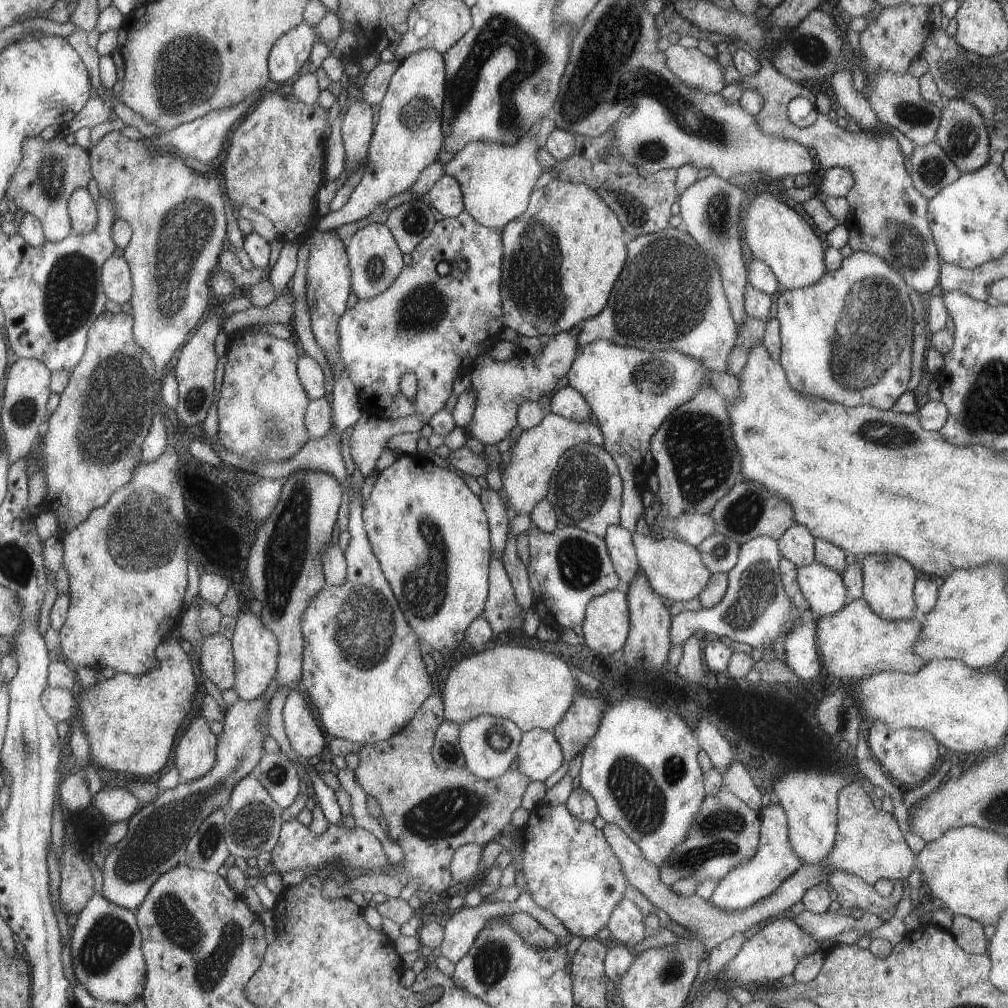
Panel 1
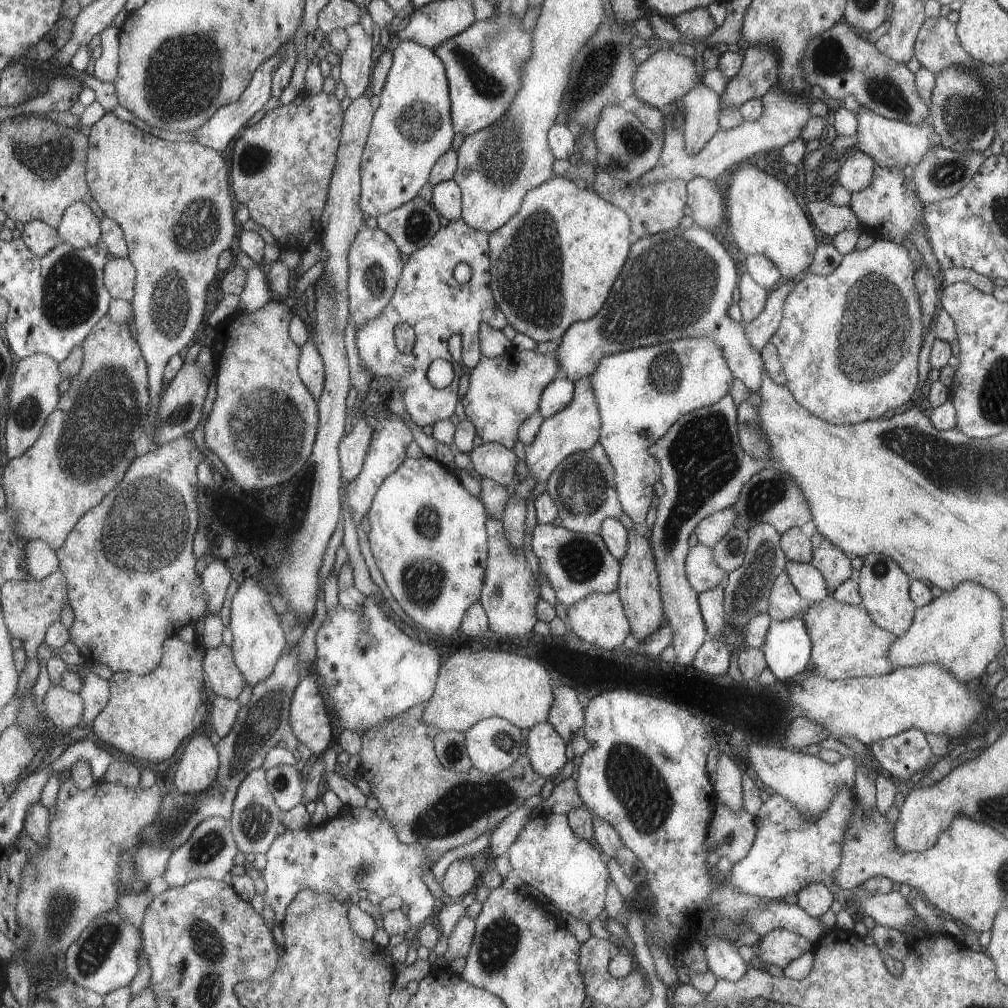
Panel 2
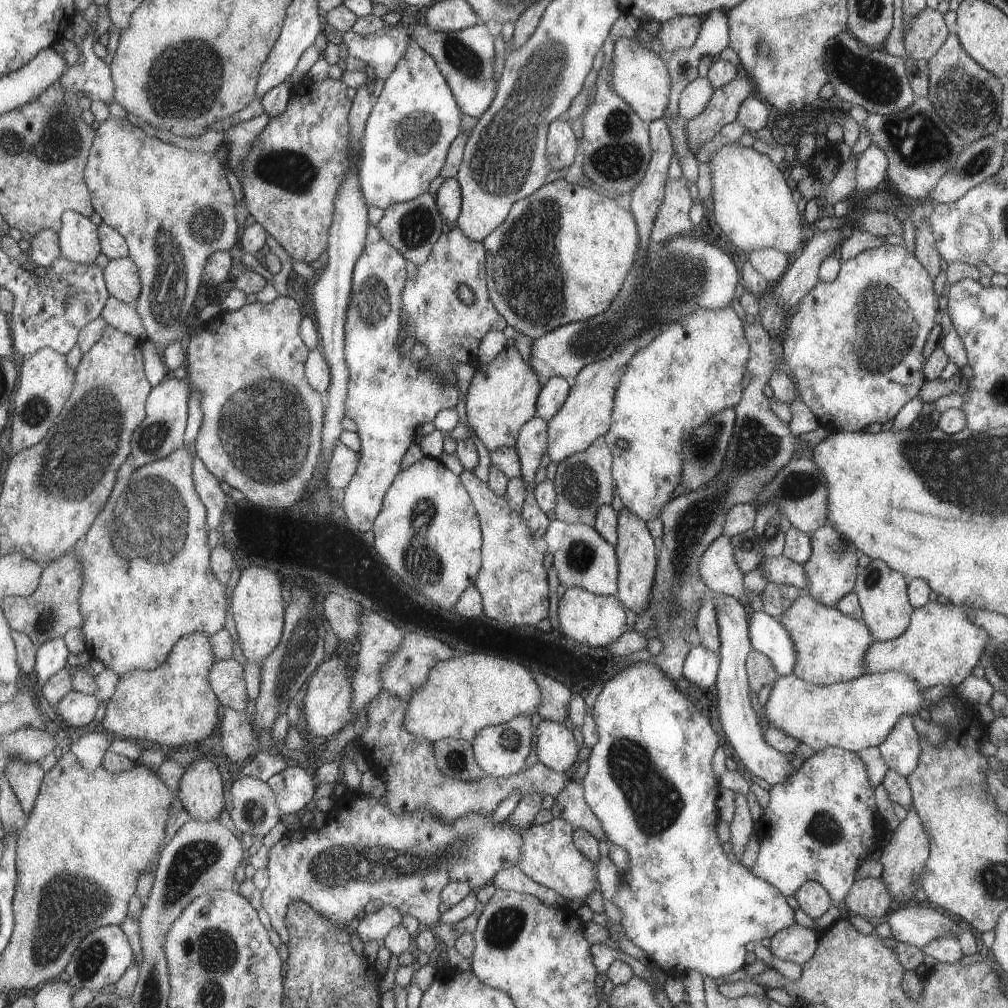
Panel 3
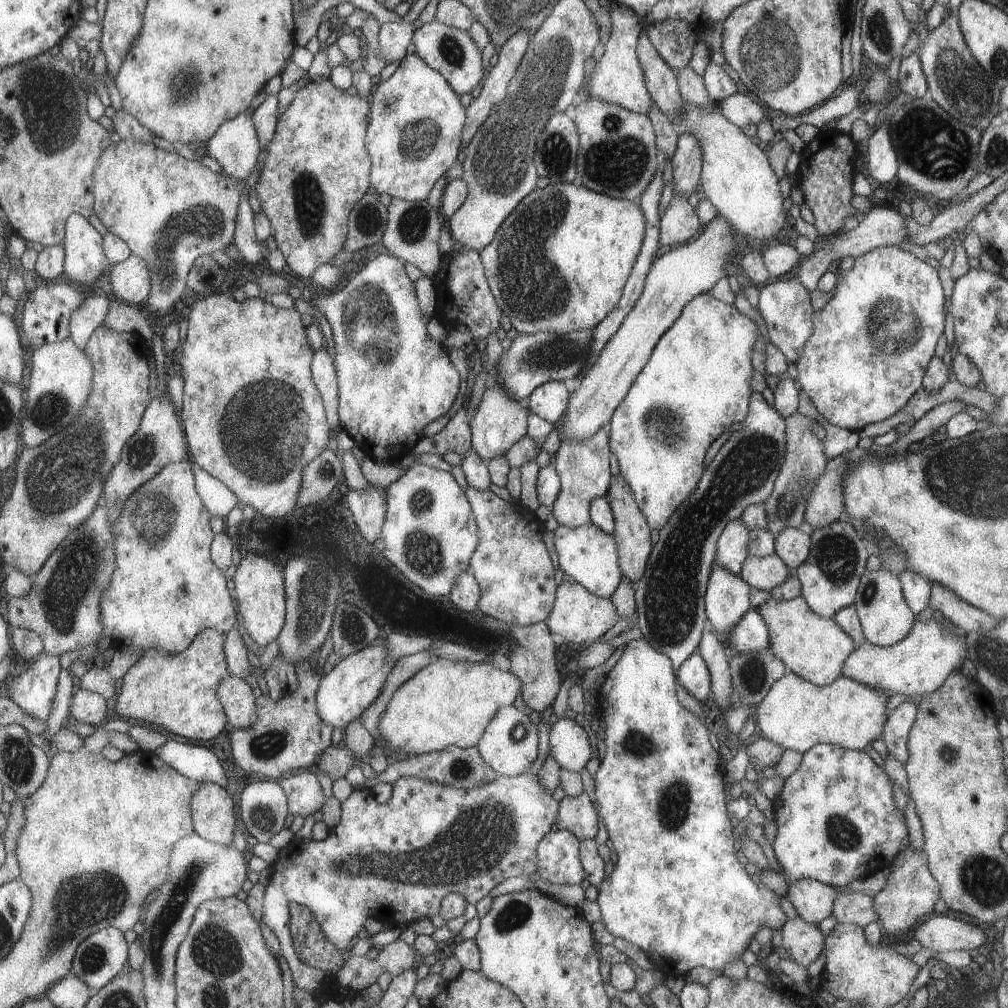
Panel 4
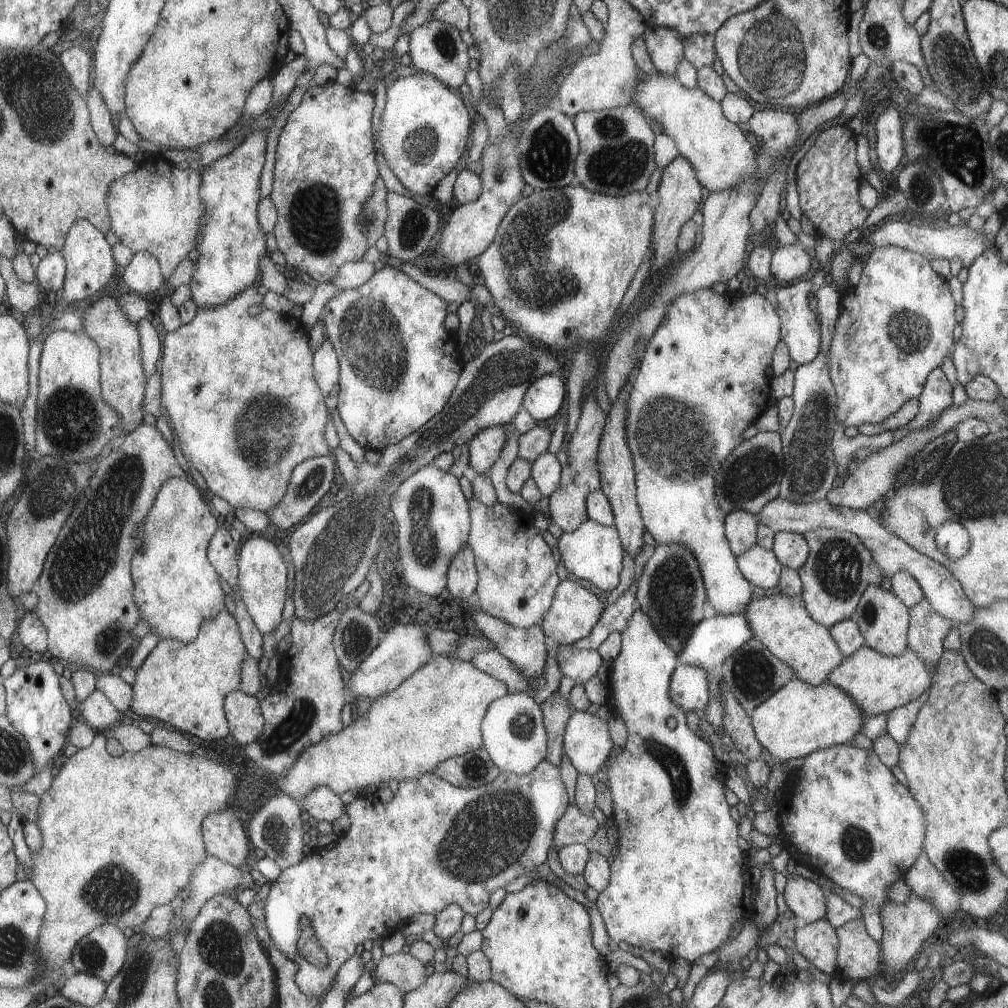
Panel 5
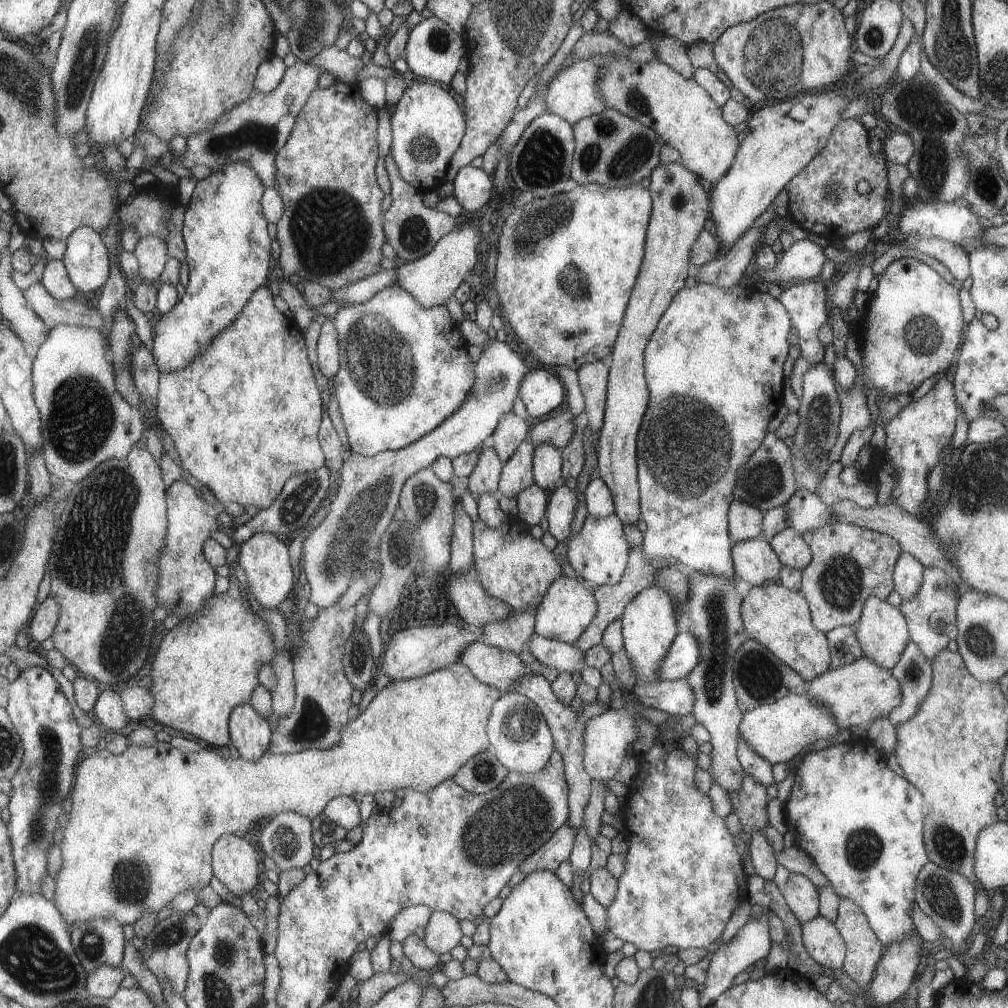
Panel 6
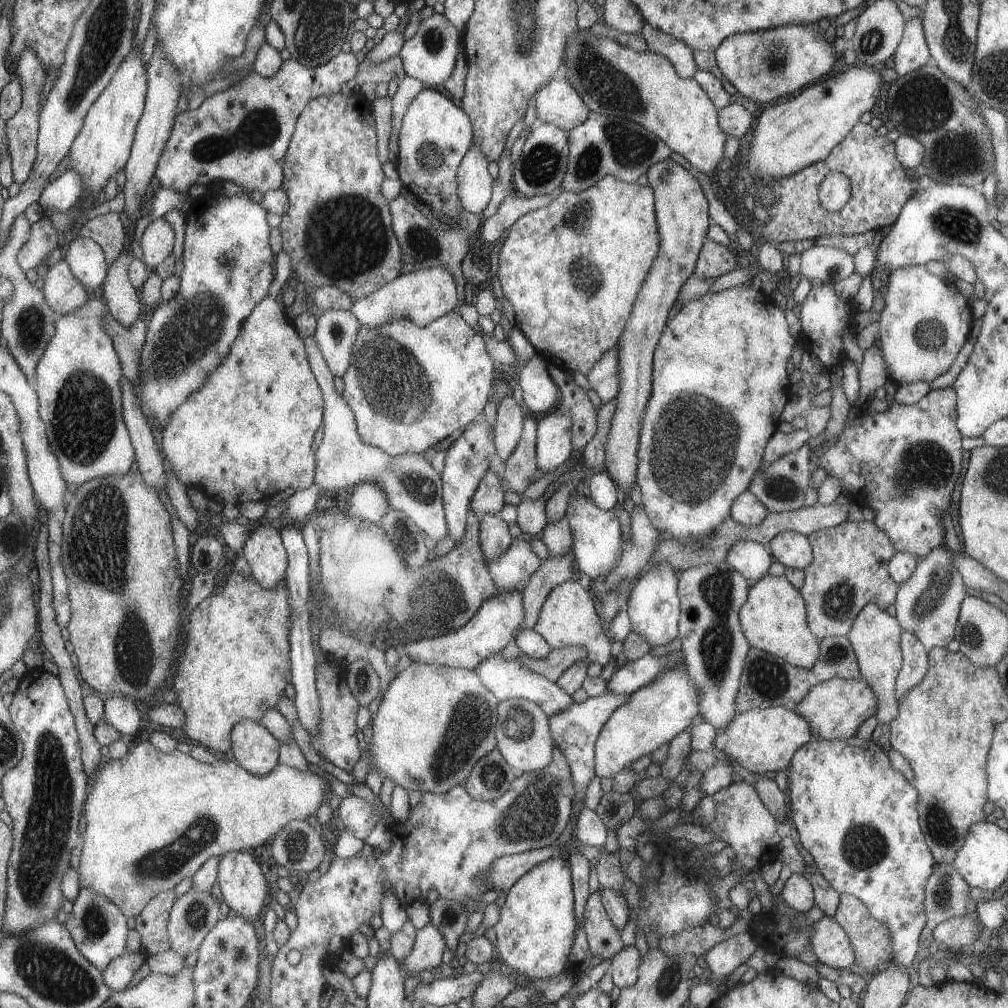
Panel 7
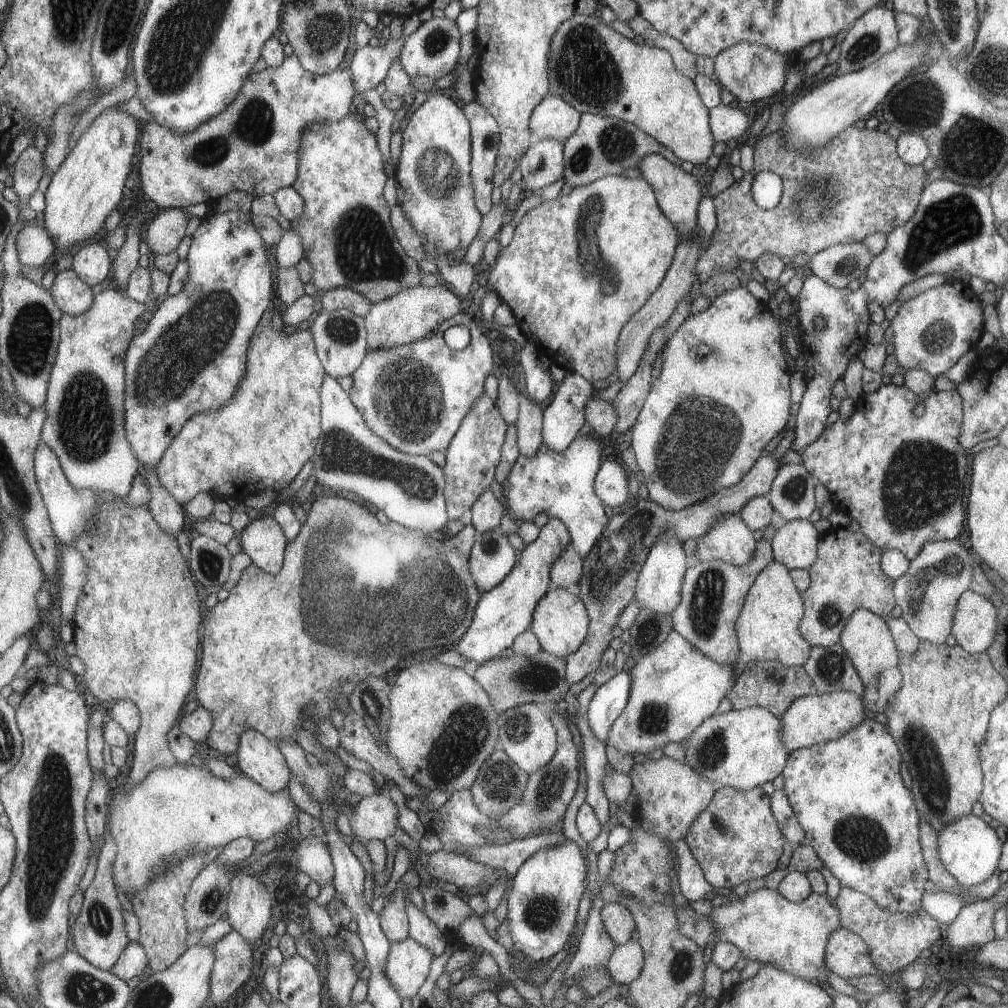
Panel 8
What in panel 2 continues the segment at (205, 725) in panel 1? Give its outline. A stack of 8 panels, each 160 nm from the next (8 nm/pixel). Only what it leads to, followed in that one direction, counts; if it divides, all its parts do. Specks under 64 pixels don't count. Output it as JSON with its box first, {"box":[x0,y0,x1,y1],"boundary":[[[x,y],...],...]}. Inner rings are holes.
{"box":[175,736,221,794],"boundary":[[[207,736],[192,738],[175,773],[176,791],[197,794],[210,789],[216,782],[221,765],[219,751]]]}

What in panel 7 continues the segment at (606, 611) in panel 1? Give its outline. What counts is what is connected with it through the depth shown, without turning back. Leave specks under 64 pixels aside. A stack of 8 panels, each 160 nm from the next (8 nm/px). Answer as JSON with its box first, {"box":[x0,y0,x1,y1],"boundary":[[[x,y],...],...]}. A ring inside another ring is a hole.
{"box":[532,577,611,666],"boundary":[[[575,577],[559,583],[547,593],[532,629],[543,637],[549,649],[584,647],[588,662],[598,663],[601,666],[606,665],[611,657],[609,651],[611,640],[599,642],[603,634],[599,630],[599,618],[595,614],[595,604],[591,596],[587,594],[587,588],[581,588]]]}

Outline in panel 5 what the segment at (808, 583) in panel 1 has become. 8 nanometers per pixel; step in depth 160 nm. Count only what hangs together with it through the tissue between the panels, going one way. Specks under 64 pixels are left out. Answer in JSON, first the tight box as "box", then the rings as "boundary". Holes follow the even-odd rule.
{"box":[735,544,783,593],"boundary":[[[755,544],[735,557],[740,573],[753,587],[763,588],[766,593],[775,591],[783,567],[772,550]]]}

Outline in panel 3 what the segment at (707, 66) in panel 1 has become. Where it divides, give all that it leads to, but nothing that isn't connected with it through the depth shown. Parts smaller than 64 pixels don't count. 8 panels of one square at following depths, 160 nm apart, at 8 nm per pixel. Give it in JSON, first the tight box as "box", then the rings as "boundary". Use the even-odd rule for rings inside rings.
{"box":[607,37,671,122],"boundary":[[[618,37],[613,42],[612,61],[612,71],[607,74],[609,90],[625,99],[625,102],[632,107],[632,111],[640,115],[645,122],[651,122],[663,116],[669,93],[671,93],[671,74],[669,74],[665,56],[659,56],[643,48],[635,40]]]}

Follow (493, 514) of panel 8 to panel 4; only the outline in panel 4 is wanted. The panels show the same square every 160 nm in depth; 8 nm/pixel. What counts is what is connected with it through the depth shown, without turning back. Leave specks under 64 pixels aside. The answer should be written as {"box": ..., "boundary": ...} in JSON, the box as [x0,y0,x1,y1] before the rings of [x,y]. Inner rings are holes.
{"box":[469,330,530,462],"boundary":[[[495,330],[486,334],[487,363],[485,366],[487,368],[487,379],[485,391],[482,394],[475,415],[469,421],[470,449],[486,462],[496,456],[503,455],[510,446],[513,446],[515,442],[523,438],[523,435],[526,434],[526,420],[530,414],[529,410],[521,408],[518,401],[513,399],[496,380],[496,362],[502,353],[499,341]]]}

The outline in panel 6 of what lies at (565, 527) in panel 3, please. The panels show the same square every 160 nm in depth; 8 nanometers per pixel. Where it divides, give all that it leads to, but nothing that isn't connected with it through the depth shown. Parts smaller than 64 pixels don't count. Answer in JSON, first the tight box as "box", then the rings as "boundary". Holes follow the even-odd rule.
{"box":[565,513,628,587],"boundary":[[[614,513],[605,518],[586,516],[575,536],[565,541],[565,558],[571,566],[571,573],[587,584],[599,587],[619,583],[628,560],[628,544],[620,519]]]}

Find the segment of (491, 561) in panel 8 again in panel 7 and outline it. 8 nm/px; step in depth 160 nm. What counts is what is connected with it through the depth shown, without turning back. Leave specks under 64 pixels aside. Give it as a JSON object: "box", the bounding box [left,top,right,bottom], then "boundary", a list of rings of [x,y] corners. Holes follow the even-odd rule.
{"box":[479,513,510,561],"boundary":[[[485,513],[480,517],[479,543],[485,561],[502,555],[509,548],[510,542],[507,524],[503,524],[499,515]]]}

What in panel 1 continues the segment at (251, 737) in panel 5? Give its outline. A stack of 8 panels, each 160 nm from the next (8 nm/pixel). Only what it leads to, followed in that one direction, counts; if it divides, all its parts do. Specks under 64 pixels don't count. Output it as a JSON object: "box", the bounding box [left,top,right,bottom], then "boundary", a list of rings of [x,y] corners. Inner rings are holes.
{"box":[199,634,237,690],"boundary":[[[221,634],[206,637],[199,662],[202,672],[220,690],[234,688],[237,669],[232,639]]]}

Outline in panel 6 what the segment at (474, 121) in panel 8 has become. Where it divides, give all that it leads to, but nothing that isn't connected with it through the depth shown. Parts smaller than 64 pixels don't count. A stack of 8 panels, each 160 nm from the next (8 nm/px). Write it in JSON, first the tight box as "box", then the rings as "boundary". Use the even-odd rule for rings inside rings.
{"box":[451,166,491,214],"boundary":[[[463,166],[451,182],[451,193],[464,214],[477,212],[491,198],[491,176],[480,168]]]}

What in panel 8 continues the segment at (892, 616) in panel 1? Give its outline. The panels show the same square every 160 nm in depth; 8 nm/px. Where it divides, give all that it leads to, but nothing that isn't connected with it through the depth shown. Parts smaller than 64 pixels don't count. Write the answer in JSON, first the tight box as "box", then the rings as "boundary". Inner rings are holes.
{"box":[838,609,903,712],"boundary":[[[857,609],[843,628],[838,642],[849,657],[851,664],[864,683],[864,693],[860,696],[864,708],[871,712],[883,712],[884,706],[897,694],[903,682],[900,670],[901,656],[892,637],[891,630],[880,615],[867,609]]]}

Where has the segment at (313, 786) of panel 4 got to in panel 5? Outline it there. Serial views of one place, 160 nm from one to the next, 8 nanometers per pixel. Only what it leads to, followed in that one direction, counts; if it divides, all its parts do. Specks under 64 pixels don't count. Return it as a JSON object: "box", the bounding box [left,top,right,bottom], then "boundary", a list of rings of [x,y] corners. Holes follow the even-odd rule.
{"box":[301,787,347,822],"boundary":[[[319,787],[312,791],[301,804],[308,814],[319,821],[335,822],[337,818],[347,814],[346,804],[340,794],[329,787]]]}

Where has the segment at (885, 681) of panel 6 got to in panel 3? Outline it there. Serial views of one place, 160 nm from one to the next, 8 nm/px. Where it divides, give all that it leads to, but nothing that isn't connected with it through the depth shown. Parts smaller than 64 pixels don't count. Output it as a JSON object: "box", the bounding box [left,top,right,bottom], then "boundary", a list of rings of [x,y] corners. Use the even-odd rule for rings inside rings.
{"box":[863,600,990,688],"boundary":[[[928,600],[921,608],[912,610],[911,620],[903,634],[885,642],[872,642],[864,654],[863,674],[901,671],[915,679],[921,688],[936,684],[956,687],[975,665],[979,665],[990,639],[987,632],[971,622],[971,612],[971,605],[966,603],[943,605]]]}

